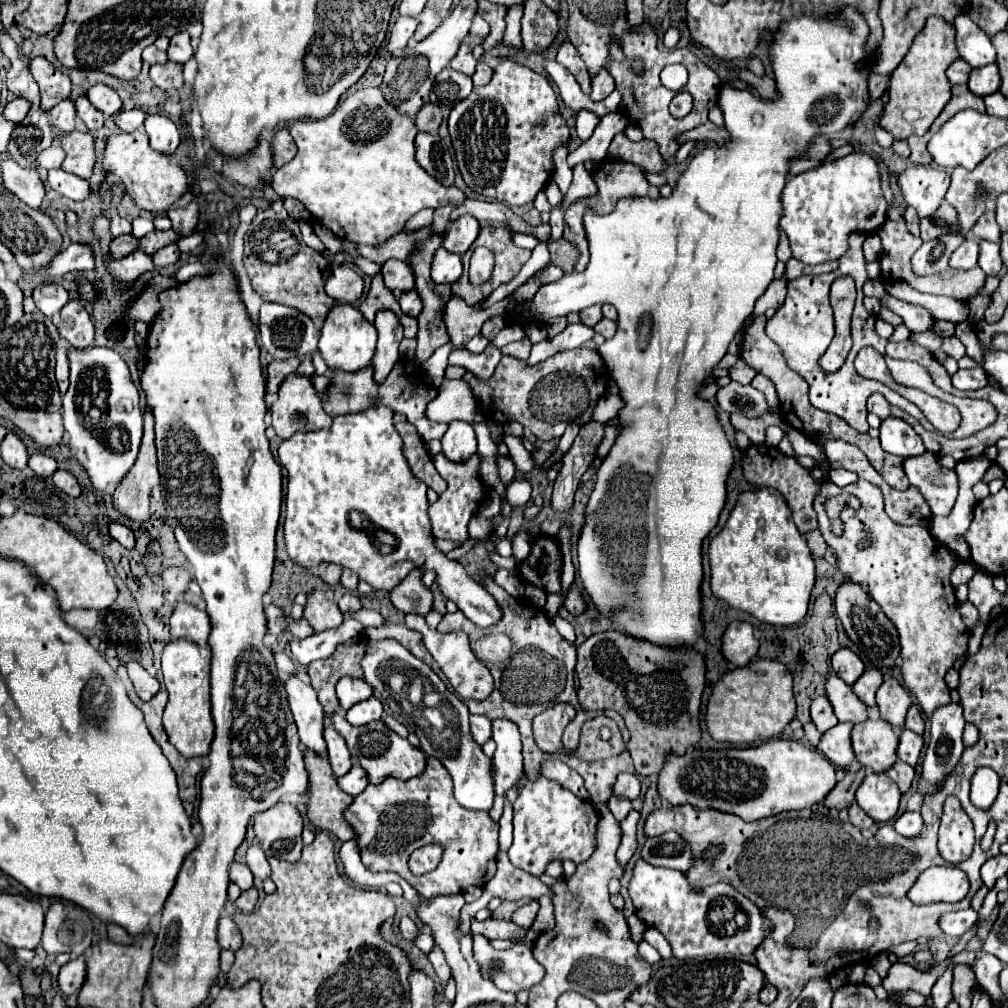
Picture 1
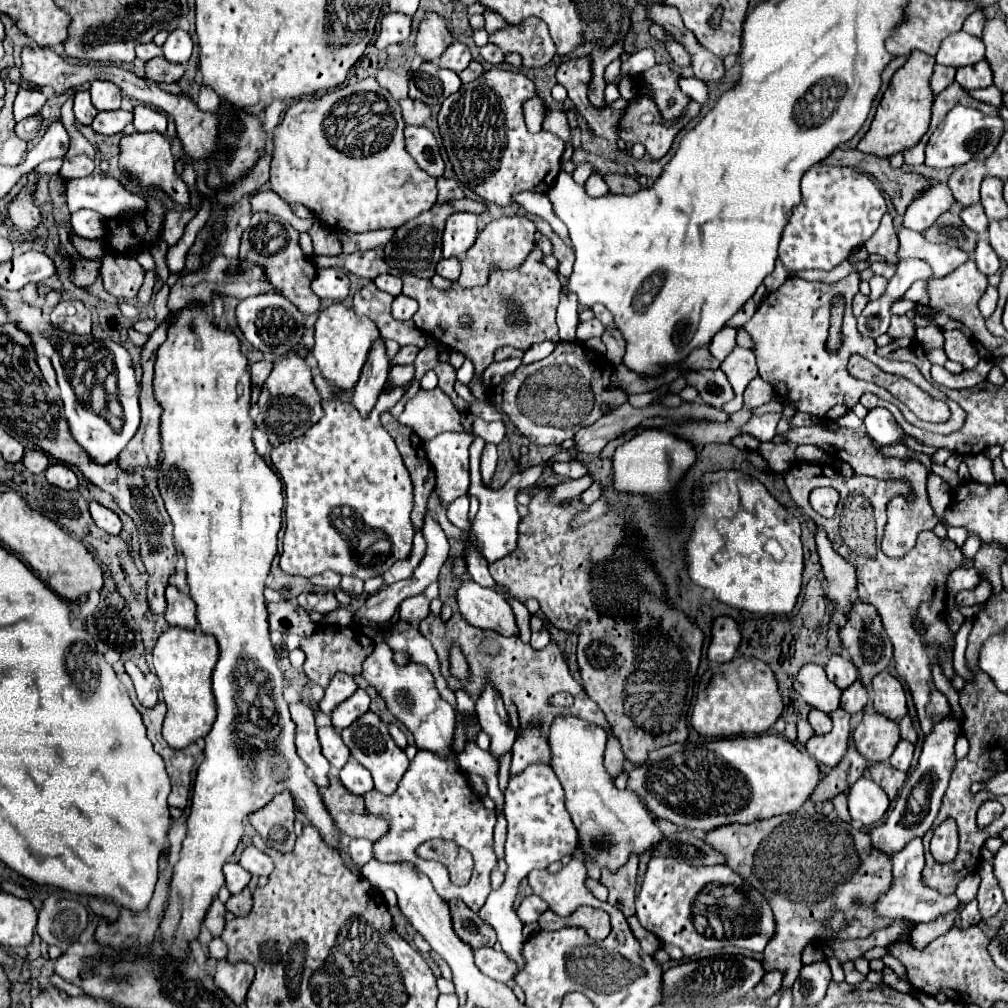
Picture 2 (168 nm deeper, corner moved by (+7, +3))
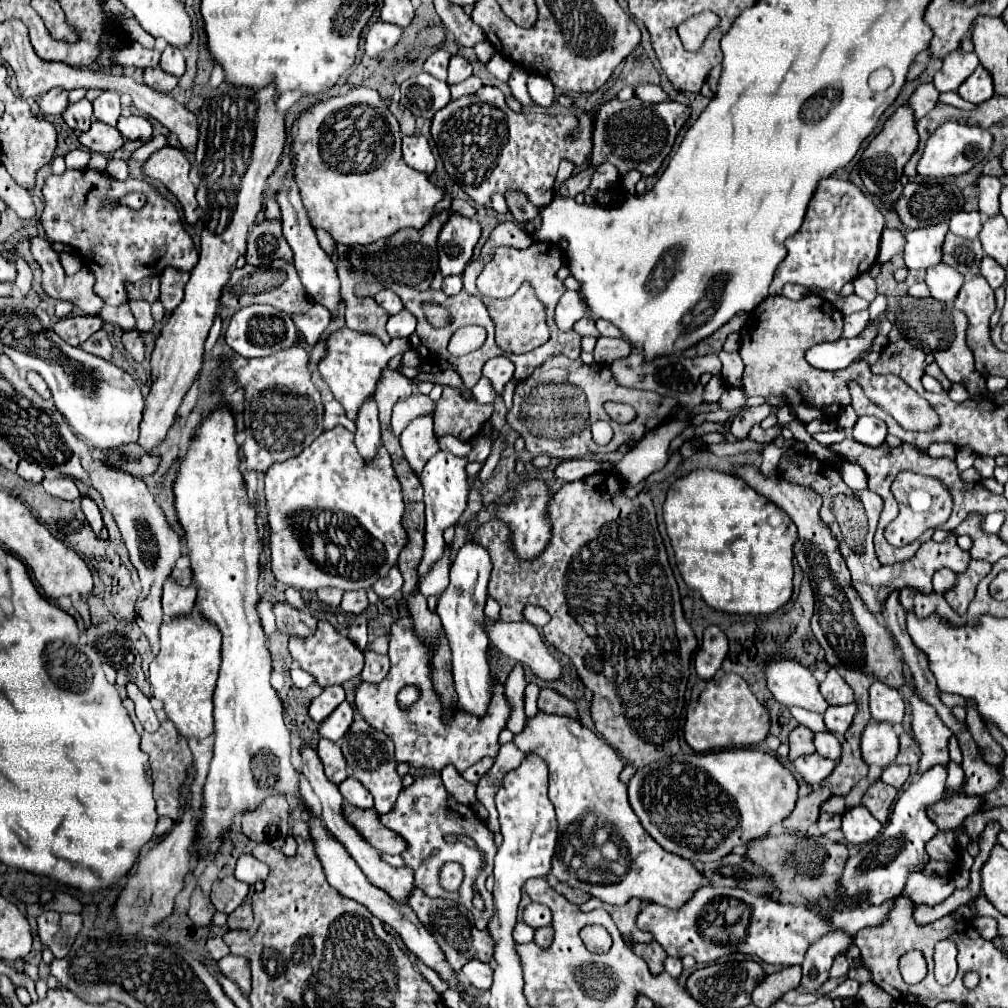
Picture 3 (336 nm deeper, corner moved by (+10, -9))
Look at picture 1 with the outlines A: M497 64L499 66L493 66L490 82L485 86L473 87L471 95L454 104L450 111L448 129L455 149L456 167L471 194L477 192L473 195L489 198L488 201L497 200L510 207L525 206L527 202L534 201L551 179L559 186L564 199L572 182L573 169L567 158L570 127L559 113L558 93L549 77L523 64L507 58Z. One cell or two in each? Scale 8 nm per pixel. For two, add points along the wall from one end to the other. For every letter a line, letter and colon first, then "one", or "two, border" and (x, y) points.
A: two, border (567, 143), (559, 144), (551, 153), (552, 178)

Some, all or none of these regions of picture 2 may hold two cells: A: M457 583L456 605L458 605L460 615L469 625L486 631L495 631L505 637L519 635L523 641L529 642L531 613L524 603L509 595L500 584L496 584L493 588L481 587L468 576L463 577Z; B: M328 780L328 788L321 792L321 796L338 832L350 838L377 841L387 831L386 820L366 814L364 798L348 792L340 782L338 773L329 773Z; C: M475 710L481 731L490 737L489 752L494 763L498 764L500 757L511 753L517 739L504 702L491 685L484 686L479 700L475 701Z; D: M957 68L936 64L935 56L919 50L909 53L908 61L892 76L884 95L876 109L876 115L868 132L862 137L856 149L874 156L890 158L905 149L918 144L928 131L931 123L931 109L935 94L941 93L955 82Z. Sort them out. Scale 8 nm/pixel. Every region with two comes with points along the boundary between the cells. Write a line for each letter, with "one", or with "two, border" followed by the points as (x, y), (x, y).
A: two, border (493, 587), (511, 609), (519, 634)
B: one
C: one
D: two, border (936, 64), (933, 67), (933, 73), (929, 80), (929, 87), (935, 93)

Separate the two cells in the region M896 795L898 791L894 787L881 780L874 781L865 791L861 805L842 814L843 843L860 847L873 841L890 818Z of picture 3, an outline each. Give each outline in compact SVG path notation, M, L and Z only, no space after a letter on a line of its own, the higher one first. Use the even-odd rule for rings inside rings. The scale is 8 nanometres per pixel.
M876 780L865 791L861 805L865 806L877 821L886 824L890 818L896 795L898 791L894 787L886 785L881 780Z
M863 805L853 806L842 814L840 829L845 835L843 843L860 847L873 841L882 828L883 824L877 821Z

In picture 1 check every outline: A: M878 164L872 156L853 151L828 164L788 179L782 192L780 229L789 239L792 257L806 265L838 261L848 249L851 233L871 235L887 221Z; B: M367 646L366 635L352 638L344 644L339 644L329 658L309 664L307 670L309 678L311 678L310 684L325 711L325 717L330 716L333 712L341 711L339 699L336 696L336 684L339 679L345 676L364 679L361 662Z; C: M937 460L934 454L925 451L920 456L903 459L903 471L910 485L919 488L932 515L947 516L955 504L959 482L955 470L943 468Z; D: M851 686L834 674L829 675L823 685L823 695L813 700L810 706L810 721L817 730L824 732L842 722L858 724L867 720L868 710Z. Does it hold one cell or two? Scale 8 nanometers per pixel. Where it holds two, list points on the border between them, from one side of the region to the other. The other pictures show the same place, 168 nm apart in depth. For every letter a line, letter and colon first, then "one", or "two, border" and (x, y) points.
A: one
B: one
C: one
D: two, border (823, 693), (831, 708), (839, 722)

